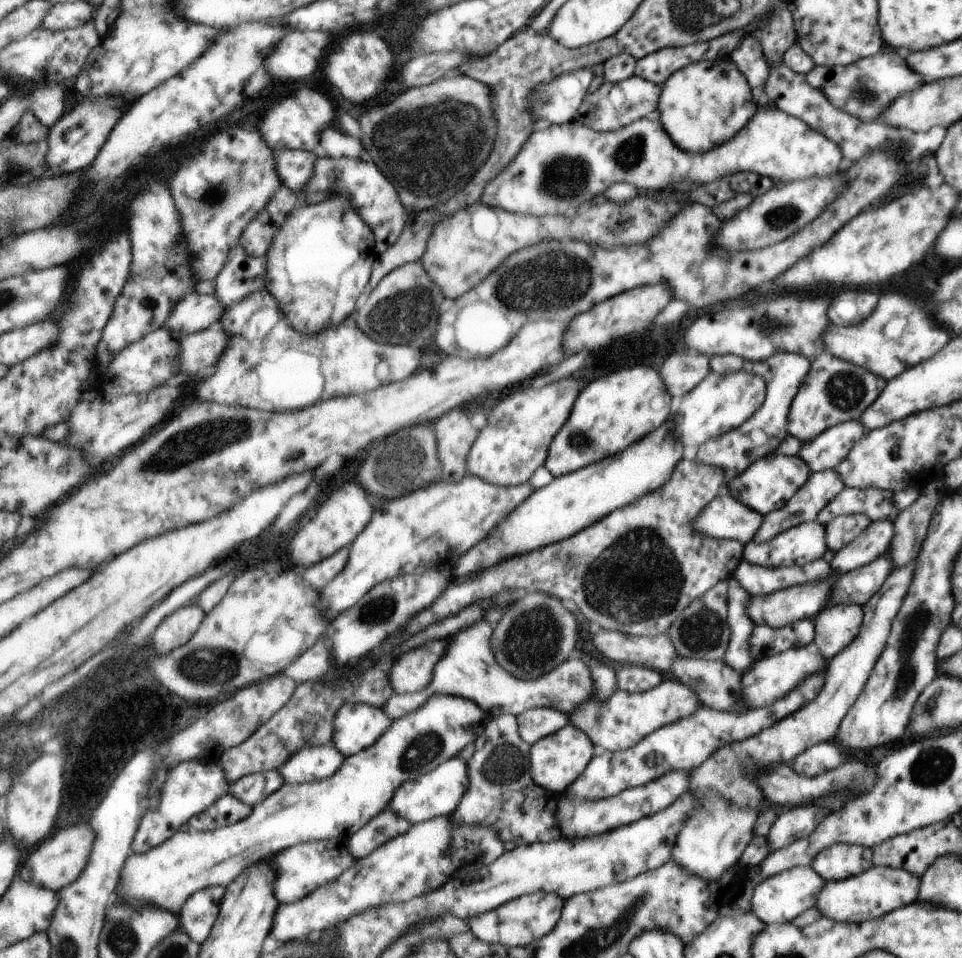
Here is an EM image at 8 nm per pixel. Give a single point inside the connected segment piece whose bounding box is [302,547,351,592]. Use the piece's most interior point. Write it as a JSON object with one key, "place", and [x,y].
{"place":[320,575]}

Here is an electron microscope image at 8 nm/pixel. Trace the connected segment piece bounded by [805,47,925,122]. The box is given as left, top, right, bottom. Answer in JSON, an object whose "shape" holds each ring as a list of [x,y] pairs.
{"shape":[[[888,47],[871,57],[846,66],[813,66],[805,74],[806,82],[822,92],[834,107],[853,115],[859,121],[878,121],[883,108],[901,94],[918,90],[925,83],[922,76],[906,66],[902,52]]]}

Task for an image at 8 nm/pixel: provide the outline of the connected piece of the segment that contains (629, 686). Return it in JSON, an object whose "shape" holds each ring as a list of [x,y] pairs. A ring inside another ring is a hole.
{"shape":[[[627,665],[616,671],[616,689],[627,693],[643,693],[661,683],[659,672],[640,665]]]}

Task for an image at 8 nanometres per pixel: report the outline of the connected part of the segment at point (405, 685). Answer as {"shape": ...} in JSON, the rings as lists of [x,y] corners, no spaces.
{"shape":[[[447,639],[429,640],[415,650],[399,653],[389,676],[396,695],[419,693],[427,688],[433,681],[435,666],[447,654],[447,648]]]}

